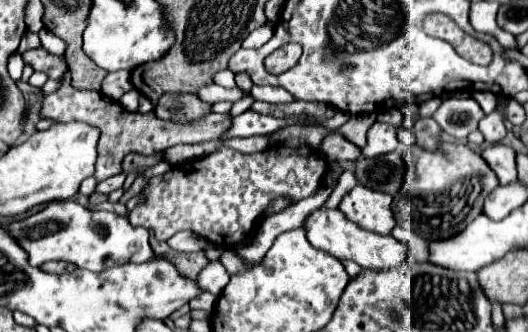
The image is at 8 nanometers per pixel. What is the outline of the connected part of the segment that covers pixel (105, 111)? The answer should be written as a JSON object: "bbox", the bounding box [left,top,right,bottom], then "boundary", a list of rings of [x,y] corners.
{"bbox":[41,72,233,182],"boundary":[[[69,72],[63,76],[63,84],[53,94],[45,96],[41,116],[43,118],[55,118],[57,122],[85,122],[95,128],[99,128],[101,138],[97,144],[99,158],[95,166],[95,178],[101,182],[109,176],[115,176],[121,172],[121,160],[129,152],[141,152],[141,154],[153,154],[157,150],[171,148],[175,144],[195,144],[205,140],[219,140],[233,124],[231,114],[207,114],[205,118],[191,122],[191,124],[175,124],[157,118],[153,112],[147,114],[133,114],[123,110],[123,106],[111,98],[107,98],[101,92],[89,92],[89,90],[75,90],[71,84]]]}

